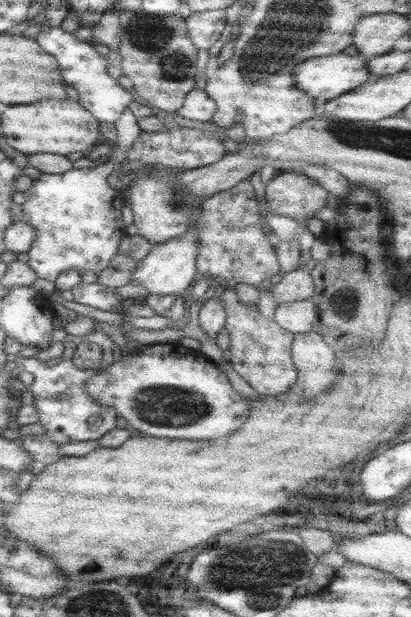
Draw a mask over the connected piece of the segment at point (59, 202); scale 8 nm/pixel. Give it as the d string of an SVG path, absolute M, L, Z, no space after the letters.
M112 161L105 162L93 170L72 169L63 174L42 173L33 182L33 186L25 191L27 200L22 204L23 222L30 224L34 230L34 239L27 251L29 258L26 263L38 278L55 282L67 270L79 271L81 276L85 272L97 273L99 276L111 265L111 258L118 254L121 236L125 234L121 212L125 197L121 191L108 183L108 177L114 173L118 173L118 167Z

